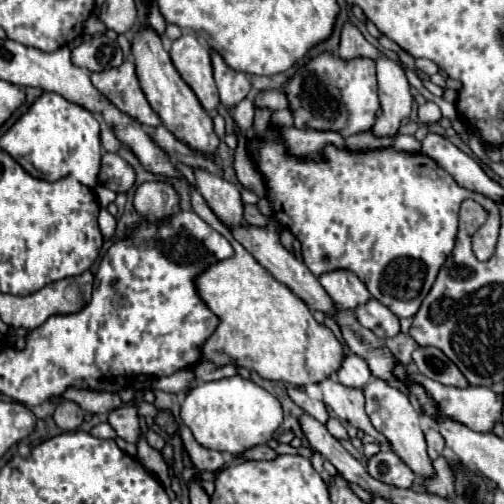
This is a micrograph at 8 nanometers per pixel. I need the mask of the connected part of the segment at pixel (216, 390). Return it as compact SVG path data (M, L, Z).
M235 374L231 378L193 386L181 404L181 420L191 428L201 446L217 452L241 454L247 448L267 444L271 440L283 422L283 410L273 394Z

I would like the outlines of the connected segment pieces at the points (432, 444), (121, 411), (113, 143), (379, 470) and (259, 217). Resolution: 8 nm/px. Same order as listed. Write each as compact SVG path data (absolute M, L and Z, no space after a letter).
M431 428L431 430L425 432L425 440L427 440L427 446L429 446L429 456L431 456L431 460L439 458L441 452L443 452L443 448L445 448L443 436L441 436L435 428Z
M121 406L121 408L113 410L113 412L109 412L107 422L117 432L119 438L123 438L129 444L137 442L141 432L139 432L139 418L137 418L135 406Z
M103 122L101 124L101 146L105 148L105 152L117 152L119 150L119 140L113 136L113 132L111 132L111 128Z
M391 450L371 456L367 460L367 470L375 480L385 482L389 486L397 486L397 488L409 488L415 478L415 474Z
M245 204L243 218L245 218L247 224L253 224L253 226L265 226L267 220L269 220L269 218L263 216L263 214L257 210L257 206L253 206L253 204Z

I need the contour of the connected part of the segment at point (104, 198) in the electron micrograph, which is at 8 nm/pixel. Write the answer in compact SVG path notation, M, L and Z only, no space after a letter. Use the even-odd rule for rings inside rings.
M95 186L93 192L95 192L95 196L97 196L97 200L99 200L99 204L101 204L103 208L107 208L107 204L115 200L115 192L113 192L113 190L107 190L105 186Z

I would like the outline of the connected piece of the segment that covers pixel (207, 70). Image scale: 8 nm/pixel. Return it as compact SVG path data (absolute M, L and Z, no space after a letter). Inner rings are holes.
M183 34L171 44L171 60L181 78L189 84L189 88L199 98L201 106L209 112L219 106L219 92L213 80L211 54L207 46L193 34Z

